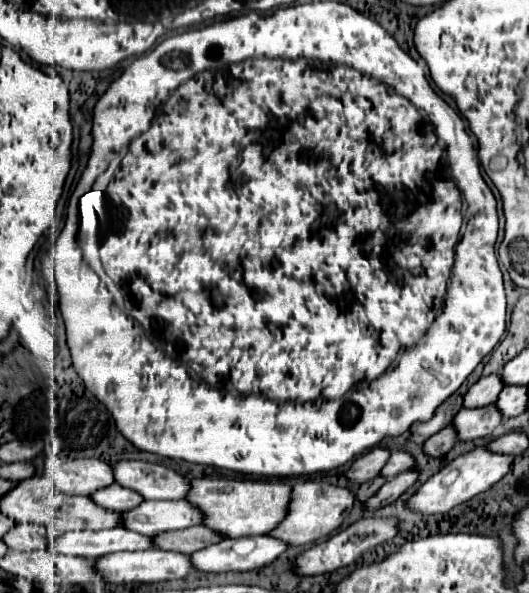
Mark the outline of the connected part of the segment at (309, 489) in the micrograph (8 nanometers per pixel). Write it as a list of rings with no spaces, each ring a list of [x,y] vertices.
[[[313,480],[297,482],[293,486],[293,500],[289,504],[289,514],[281,522],[281,526],[271,532],[271,536],[281,538],[291,546],[305,546],[317,542],[321,538],[327,538],[343,524],[353,504],[355,504],[355,494],[349,488],[341,488],[327,482],[313,482]]]

